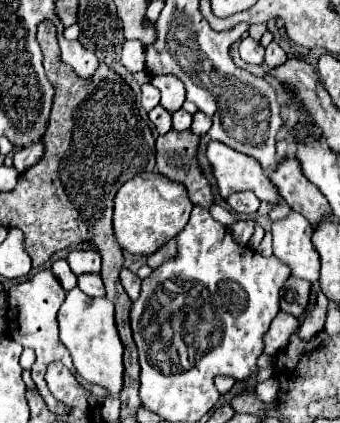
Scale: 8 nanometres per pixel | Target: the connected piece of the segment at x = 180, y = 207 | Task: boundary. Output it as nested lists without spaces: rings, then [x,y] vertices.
[[[156,172],[139,173],[128,179],[114,197],[114,235],[122,249],[132,255],[152,255],[168,239],[176,237],[188,223],[192,203],[186,193],[176,199],[164,199],[158,189],[163,189],[166,177]]]

